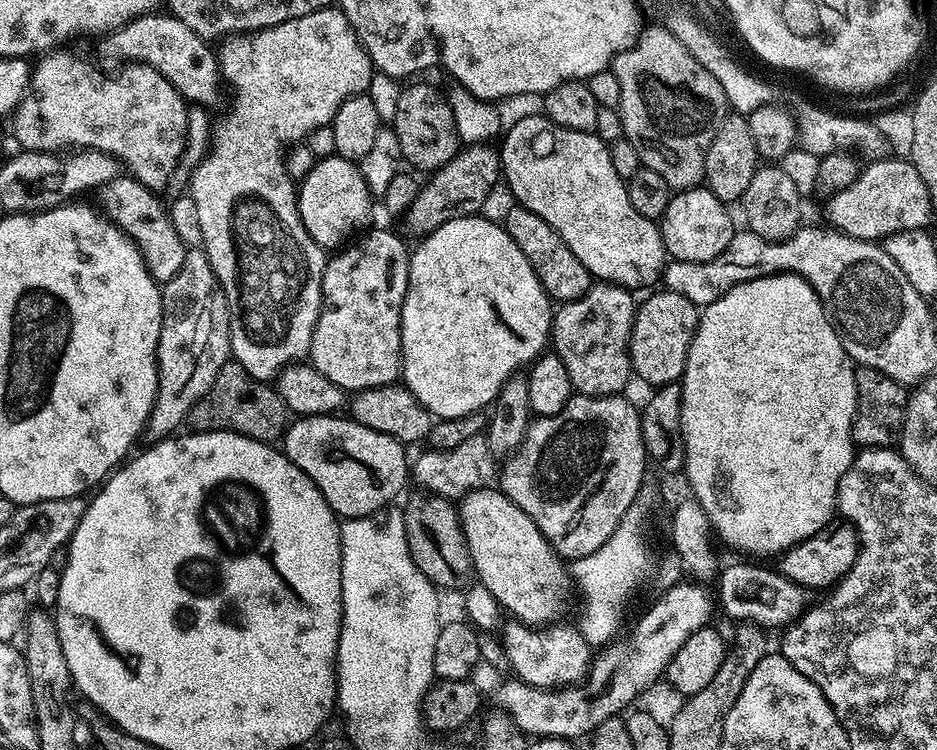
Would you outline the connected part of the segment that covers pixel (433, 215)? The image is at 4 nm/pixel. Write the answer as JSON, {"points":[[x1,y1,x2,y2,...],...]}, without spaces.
{"points":[[483,144,461,147,454,159,446,162,446,166,437,168,423,181,418,198,406,214,420,234,432,232,454,218,481,211,480,207,483,206,484,199,491,194,492,187,496,183,499,185,502,180,499,151,495,147,488,147,492,146]]}

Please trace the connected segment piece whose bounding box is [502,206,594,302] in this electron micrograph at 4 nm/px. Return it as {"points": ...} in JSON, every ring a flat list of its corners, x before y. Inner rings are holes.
{"points":[[512,206,502,217,502,223,510,238,514,238,518,250,522,250,522,254,526,254,526,258,532,263,540,285,553,301,577,300,588,293,594,283,594,277,588,273,586,266,582,266,582,262,578,262,578,258,574,258,574,250,570,250,570,246,566,246,559,234,545,220,538,218,538,214,519,206]]}

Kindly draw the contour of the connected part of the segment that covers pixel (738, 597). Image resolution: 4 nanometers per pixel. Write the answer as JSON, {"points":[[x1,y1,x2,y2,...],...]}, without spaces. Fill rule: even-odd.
{"points":[[732,564,718,576,720,584,720,604,732,622,749,620,760,624,765,630,783,629,801,615,805,609,805,589,790,582,778,570,758,568,754,564]]}

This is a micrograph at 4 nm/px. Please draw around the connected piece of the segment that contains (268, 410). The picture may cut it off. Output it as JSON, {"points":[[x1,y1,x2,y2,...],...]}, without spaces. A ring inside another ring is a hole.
{"points":[[235,358,224,363,214,386,202,394,190,413,191,427,197,432,233,432,271,445,283,437,289,423,290,413,279,391,271,383,251,376]]}

